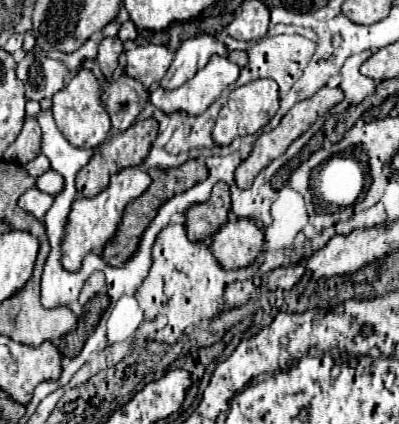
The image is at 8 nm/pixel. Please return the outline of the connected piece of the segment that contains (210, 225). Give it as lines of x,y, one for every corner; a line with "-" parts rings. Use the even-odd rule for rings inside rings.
216,183
206,203
190,205
186,211
186,235
190,241
210,239
214,231
226,223
230,211
230,189
226,183

